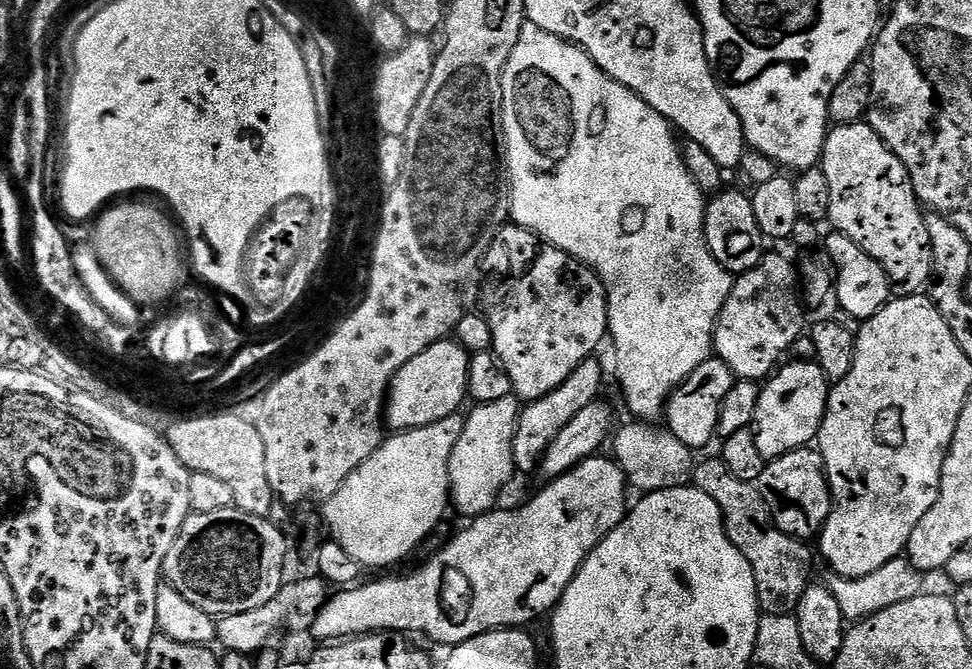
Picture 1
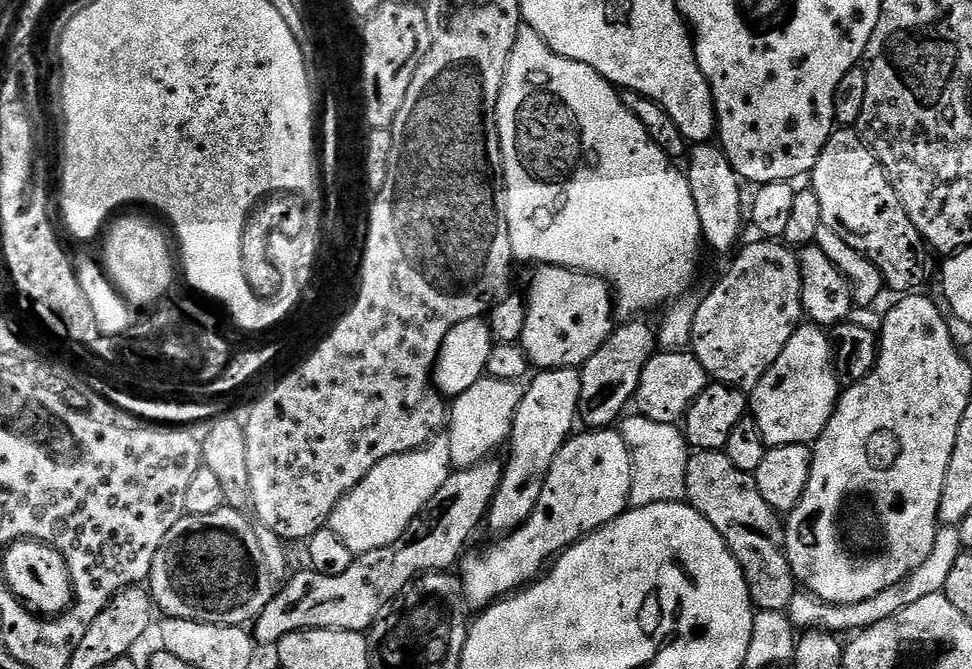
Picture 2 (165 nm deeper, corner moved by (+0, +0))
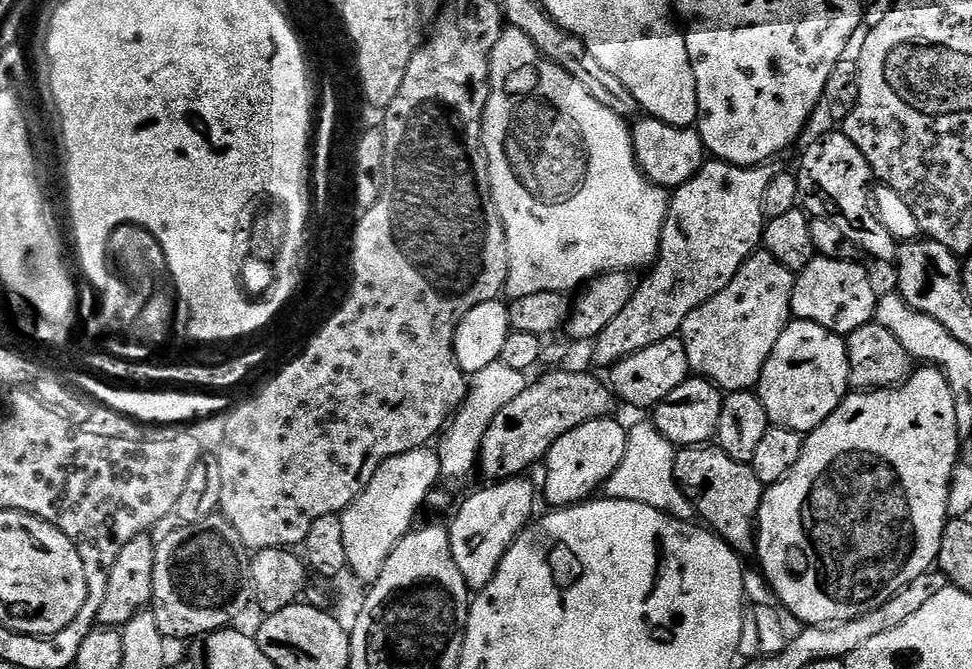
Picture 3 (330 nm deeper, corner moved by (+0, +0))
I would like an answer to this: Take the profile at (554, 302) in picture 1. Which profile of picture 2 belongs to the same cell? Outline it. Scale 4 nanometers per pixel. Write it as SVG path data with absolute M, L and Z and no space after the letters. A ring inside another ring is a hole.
M546 264L533 272L536 273L526 291L526 326L522 329L519 343L528 355L529 365L536 370L583 368L612 334L613 289L601 276L590 276L574 268Z

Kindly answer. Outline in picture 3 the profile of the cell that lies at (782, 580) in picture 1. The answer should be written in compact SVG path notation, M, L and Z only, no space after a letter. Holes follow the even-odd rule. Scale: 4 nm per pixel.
M701 446L698 448L682 448L673 460L673 472L681 493L696 508L697 517L721 540L741 554L751 553L756 546L756 515L760 513L760 503L764 497L766 486L754 474L751 464L734 462L730 454L726 454L719 446Z

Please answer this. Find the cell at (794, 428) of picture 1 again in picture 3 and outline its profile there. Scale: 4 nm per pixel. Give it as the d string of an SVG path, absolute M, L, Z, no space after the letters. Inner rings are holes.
M793 319L788 328L782 330L760 375L758 395L769 421L777 428L789 428L801 434L813 432L818 426L822 426L822 422L826 422L826 418L830 418L830 414L834 414L834 410L838 410L849 392L848 346L845 337L818 326L818 322Z

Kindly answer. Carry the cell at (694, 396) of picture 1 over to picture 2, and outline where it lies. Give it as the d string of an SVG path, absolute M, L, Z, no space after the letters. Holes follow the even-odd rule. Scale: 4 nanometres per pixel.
M657 350L646 362L638 390L634 397L634 408L641 416L652 422L679 425L690 410L694 398L706 390L710 378L690 350Z

